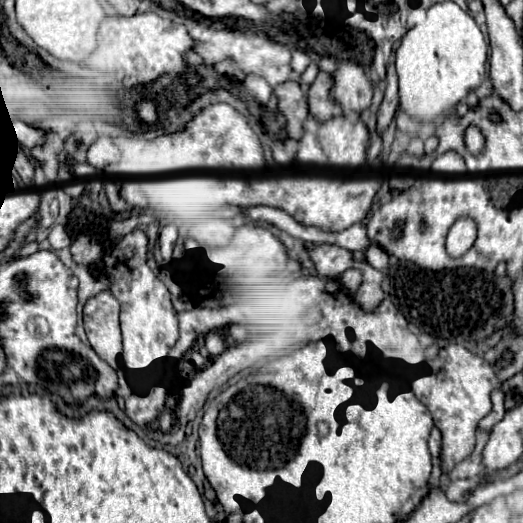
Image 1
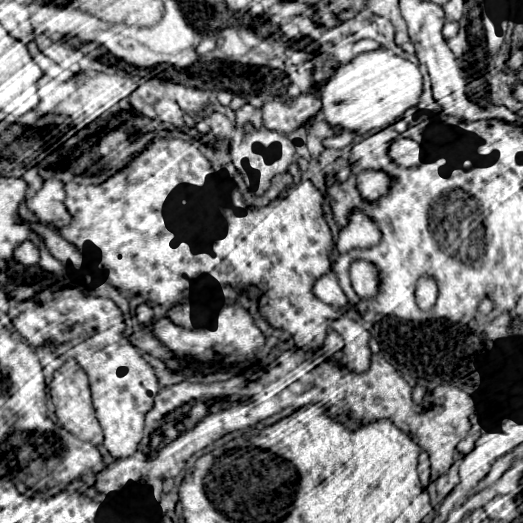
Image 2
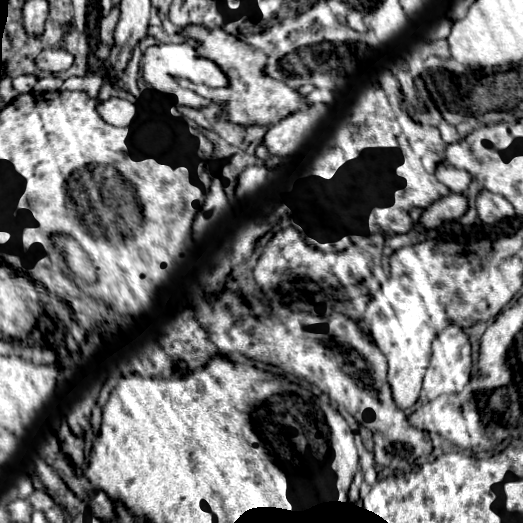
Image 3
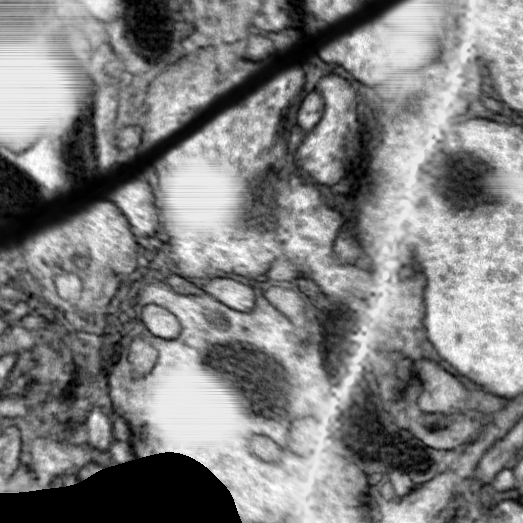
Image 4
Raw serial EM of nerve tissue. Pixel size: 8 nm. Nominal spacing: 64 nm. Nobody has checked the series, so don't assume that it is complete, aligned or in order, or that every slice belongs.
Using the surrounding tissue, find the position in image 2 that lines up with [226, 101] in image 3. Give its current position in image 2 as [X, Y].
[330, 111]

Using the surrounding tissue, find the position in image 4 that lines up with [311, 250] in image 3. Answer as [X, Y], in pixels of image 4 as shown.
[319, 130]

